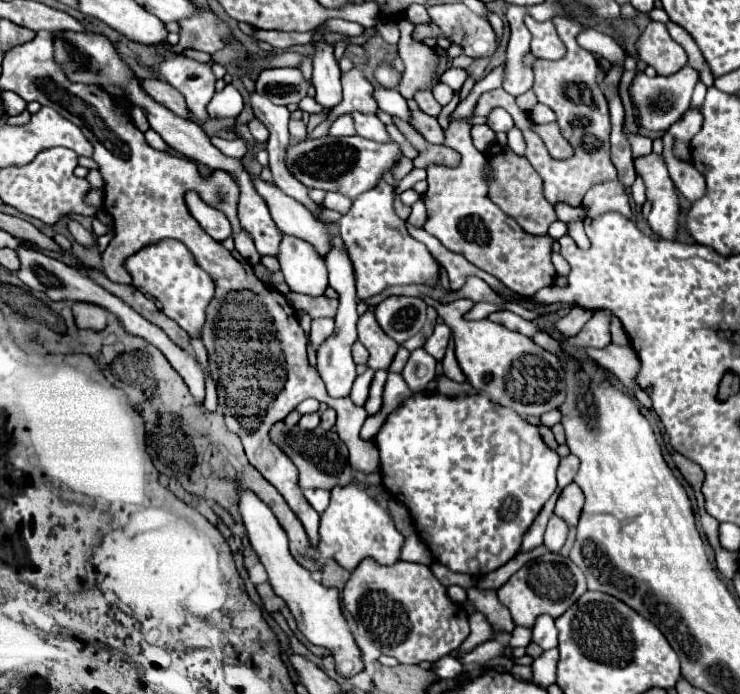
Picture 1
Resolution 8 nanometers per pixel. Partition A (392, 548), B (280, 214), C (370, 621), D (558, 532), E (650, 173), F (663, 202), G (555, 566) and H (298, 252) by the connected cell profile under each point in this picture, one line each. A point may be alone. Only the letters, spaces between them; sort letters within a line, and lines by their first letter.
A
B
C
D
E F
G
H

